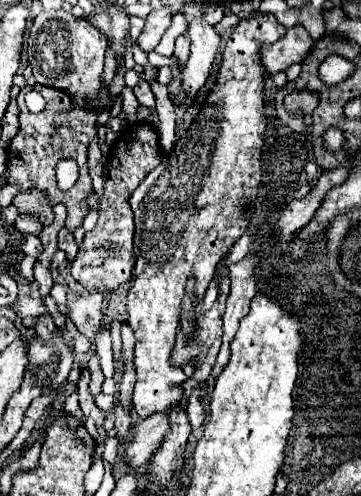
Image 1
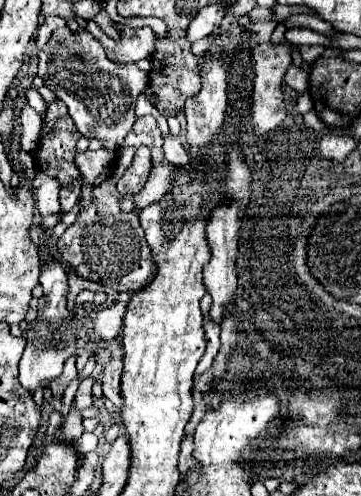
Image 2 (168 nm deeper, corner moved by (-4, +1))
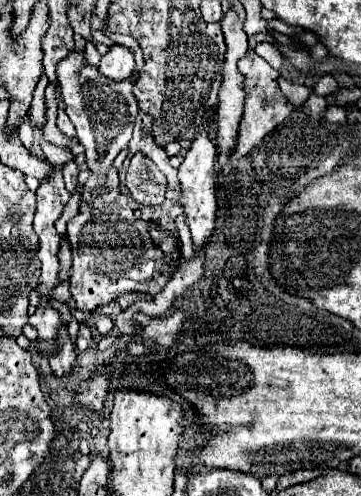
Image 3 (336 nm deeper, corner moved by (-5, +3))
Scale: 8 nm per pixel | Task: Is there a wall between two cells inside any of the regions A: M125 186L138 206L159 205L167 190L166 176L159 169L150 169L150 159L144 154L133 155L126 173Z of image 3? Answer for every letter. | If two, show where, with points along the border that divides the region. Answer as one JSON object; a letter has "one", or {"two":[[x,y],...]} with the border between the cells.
{"A":"one"}

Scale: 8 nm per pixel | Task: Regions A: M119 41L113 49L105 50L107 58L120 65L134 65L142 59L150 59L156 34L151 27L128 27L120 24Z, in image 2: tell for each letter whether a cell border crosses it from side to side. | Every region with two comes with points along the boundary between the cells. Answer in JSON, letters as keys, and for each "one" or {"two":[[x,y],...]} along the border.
{"A":"one"}

